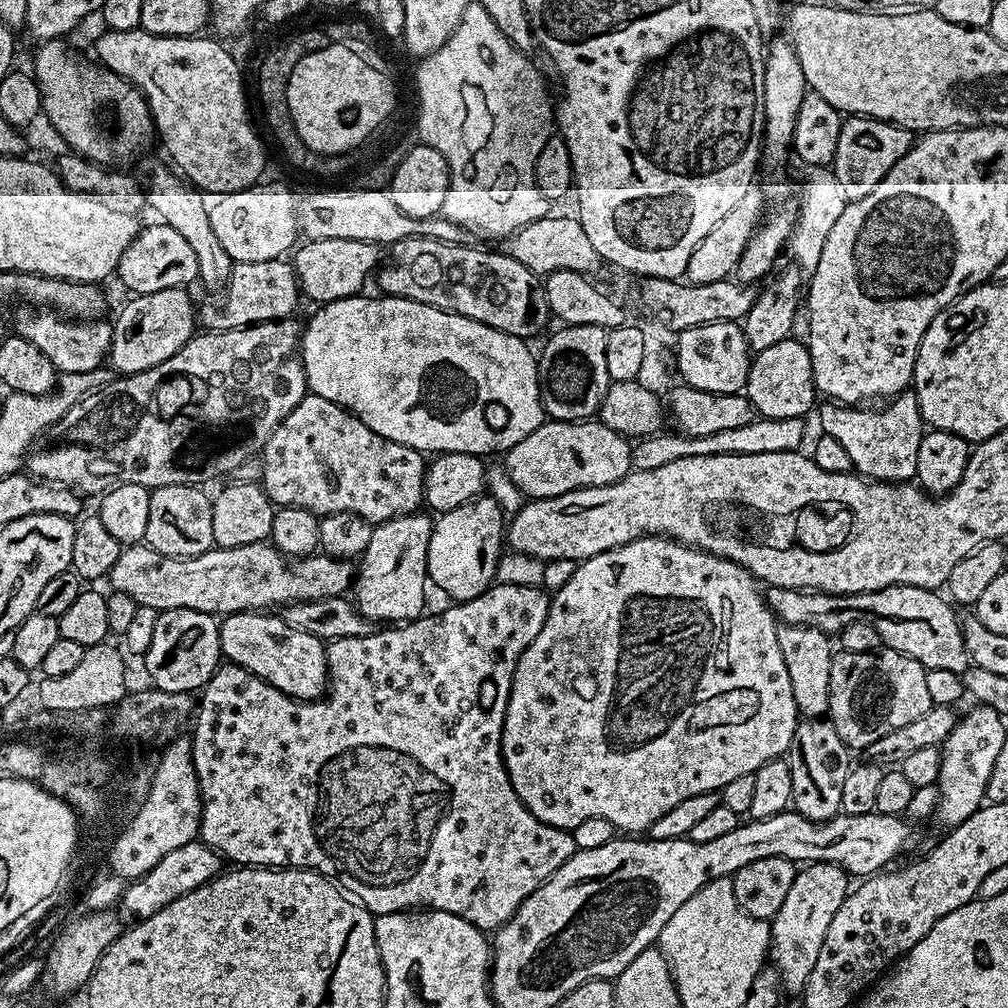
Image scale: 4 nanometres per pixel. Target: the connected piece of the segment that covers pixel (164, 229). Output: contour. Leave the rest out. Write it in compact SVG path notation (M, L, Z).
M163 222L155 223L150 225L149 228L148 225L141 227L140 233L132 239L130 246L126 246L126 250L122 254L115 271L115 275L120 276L121 282L129 288L129 293L137 296L154 294L154 290L183 288L191 285L191 280L195 281L200 274L198 270L198 254L194 254L193 248L188 245L186 238L182 238L182 234L178 234L178 230L174 230L168 224Z

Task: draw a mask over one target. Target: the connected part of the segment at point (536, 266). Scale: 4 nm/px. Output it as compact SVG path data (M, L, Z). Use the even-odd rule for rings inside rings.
M549 214L542 219L536 219L532 223L503 237L498 244L498 250L526 266L536 276L548 277L551 272L570 270L571 272L583 272L593 274L602 268L602 261L598 250L590 246L590 238L586 230L582 228L579 217L555 216Z

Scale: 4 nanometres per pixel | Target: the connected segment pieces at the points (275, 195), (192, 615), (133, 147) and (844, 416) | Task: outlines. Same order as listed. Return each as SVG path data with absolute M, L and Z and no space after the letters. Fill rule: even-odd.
M257 182L241 192L221 192L209 203L210 226L222 250L237 264L281 259L297 243L298 199L280 182L264 183Z
M175 608L156 617L154 638L142 657L153 685L166 692L199 693L222 664L220 624L210 612Z
M63 39L45 40L36 52L36 85L40 87L42 112L49 116L50 122L68 143L69 149L95 164L103 166L128 166L148 147L154 144L154 123L148 99L131 81L111 72L99 63L83 64L74 53L64 45Z
M905 390L899 396L887 401L885 408L880 406L841 406L835 402L819 405L820 429L825 436L834 438L850 454L853 469L859 475L881 482L908 482L916 475L918 466L918 446L926 425L915 391Z

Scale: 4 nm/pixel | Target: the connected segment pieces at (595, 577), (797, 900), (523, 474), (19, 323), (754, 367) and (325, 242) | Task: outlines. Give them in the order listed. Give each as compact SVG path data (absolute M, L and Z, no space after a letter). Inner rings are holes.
M643 536L640 540L623 544L614 550L606 550L602 554L591 556L588 560L579 561L573 568L576 569L569 574L568 581L557 590L556 596L554 592L551 597L548 617L542 626L542 630L538 630L538 638L534 638L534 642L530 642L530 646L526 646L526 650L518 658L516 669L512 675L512 689L506 706L506 718L502 730L500 749L502 750L504 765L508 771L508 777L518 794L518 798L527 806L530 814L534 814L534 818L538 818L555 828L565 830L576 828L578 822L586 822L586 818L606 818L606 822L610 822L621 833L644 834L647 833L648 828L655 820L662 818L662 814L666 814L666 810L674 810L674 806L678 806L678 802L682 802L686 798L694 798L694 794L716 792L724 788L726 782L731 782L732 779L738 778L742 774L755 774L767 760L779 760L787 753L798 723L794 690L790 690L790 674L786 674L786 662L782 662L782 650L778 650L778 634L776 633L778 621L772 615L771 610L768 609L762 592L756 589L758 587L756 577L752 576L742 566L738 566L726 558L703 552L701 548L689 548L688 545L680 543L679 540L670 540L662 536Z
M808 862L797 871L794 886L790 886L778 914L770 921L770 964L785 993L803 993L804 987L808 985L810 970L814 970L814 962L818 962L818 950L822 950L830 918L838 914L838 906L842 906L849 891L850 877L835 862Z
M599 419L590 420L550 420L534 430L534 434L526 434L518 446L514 446L503 457L502 463L508 470L508 476L518 486L525 497L541 500L551 496L561 496L573 492L575 488L593 488L618 482L633 471L632 449L629 437L610 430L610 426L600 423Z
M20 306L14 320L15 335L34 342L46 358L55 366L57 373L86 374L86 370L105 367L108 352L112 348L112 324L104 318L74 320L51 310L37 310L32 306Z
M789 338L755 353L748 371L746 395L748 401L763 419L807 417L807 412L812 407L813 411L818 404L814 370L810 362L807 343L803 339Z
M325 238L322 241L309 240L295 249L297 285L305 297L320 300L321 305L331 300L341 300L365 291L364 279L377 271L382 260L382 248L370 241L356 241L350 238Z

